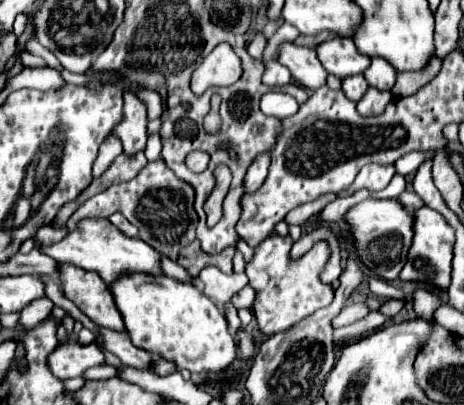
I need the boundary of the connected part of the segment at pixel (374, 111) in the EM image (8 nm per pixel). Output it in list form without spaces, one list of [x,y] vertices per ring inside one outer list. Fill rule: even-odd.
[[[369,87],[367,95],[363,95],[361,101],[357,103],[357,111],[361,115],[379,115],[391,99],[393,99],[393,95],[389,91],[381,91],[381,89]]]

